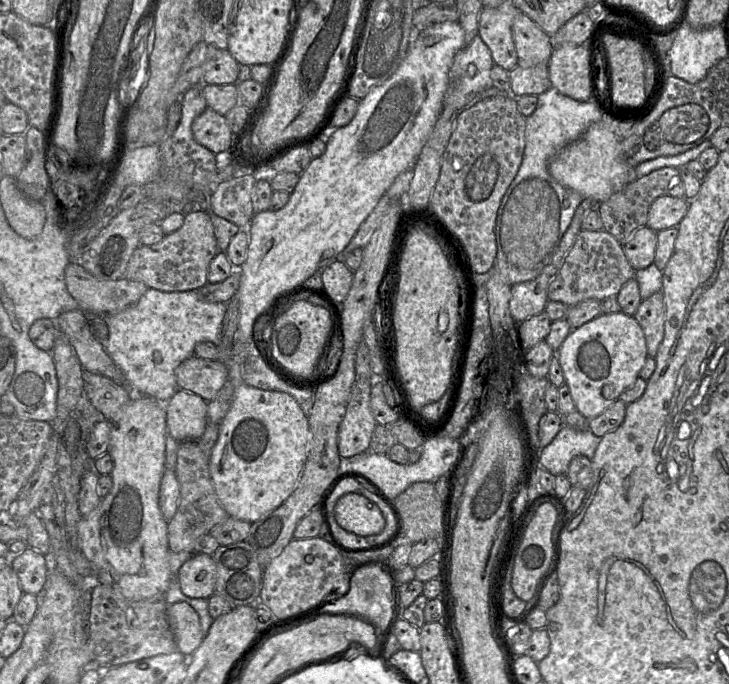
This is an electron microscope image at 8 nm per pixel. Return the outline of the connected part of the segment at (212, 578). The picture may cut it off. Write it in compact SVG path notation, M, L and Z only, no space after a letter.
M194 553L179 569L177 580L184 595L209 599L216 593L216 565L212 555Z

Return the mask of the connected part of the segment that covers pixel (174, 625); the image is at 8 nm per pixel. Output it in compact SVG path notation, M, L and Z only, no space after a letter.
M177 602L167 607L167 616L177 650L190 657L204 639L199 615L188 603Z

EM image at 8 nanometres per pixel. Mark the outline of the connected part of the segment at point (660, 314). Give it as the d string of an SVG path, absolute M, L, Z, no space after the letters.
M662 291L642 299L633 317L644 332L648 355L655 358L664 337L665 302Z

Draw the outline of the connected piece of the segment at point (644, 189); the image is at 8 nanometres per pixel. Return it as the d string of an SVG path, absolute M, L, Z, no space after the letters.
M667 166L633 179L622 190L597 204L596 208L603 223L603 230L613 235L621 245L625 245L637 229L647 225L651 204L663 195L685 197L685 185L678 168Z

